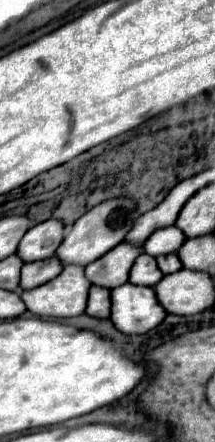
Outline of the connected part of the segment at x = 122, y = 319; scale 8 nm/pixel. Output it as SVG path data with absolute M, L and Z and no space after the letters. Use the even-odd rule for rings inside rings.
M132 283L112 289L112 321L116 329L126 335L138 335L154 329L166 317L156 301L152 287L138 287Z

